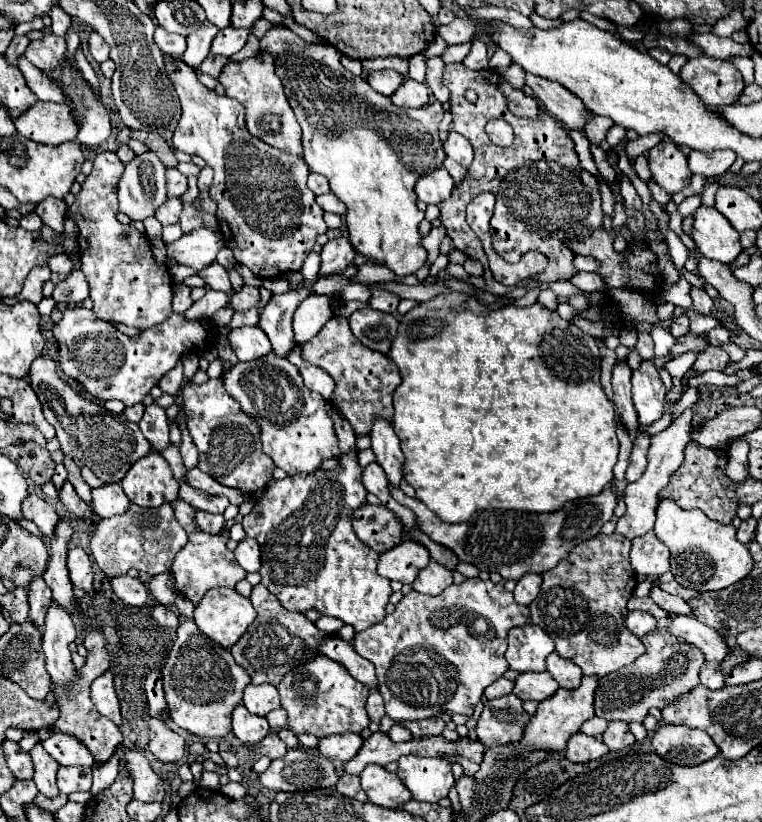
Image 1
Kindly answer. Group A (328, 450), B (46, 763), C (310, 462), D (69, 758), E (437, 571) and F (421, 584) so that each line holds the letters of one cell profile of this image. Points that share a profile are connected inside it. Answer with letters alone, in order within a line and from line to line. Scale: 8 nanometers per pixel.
A C
B
D
E F

